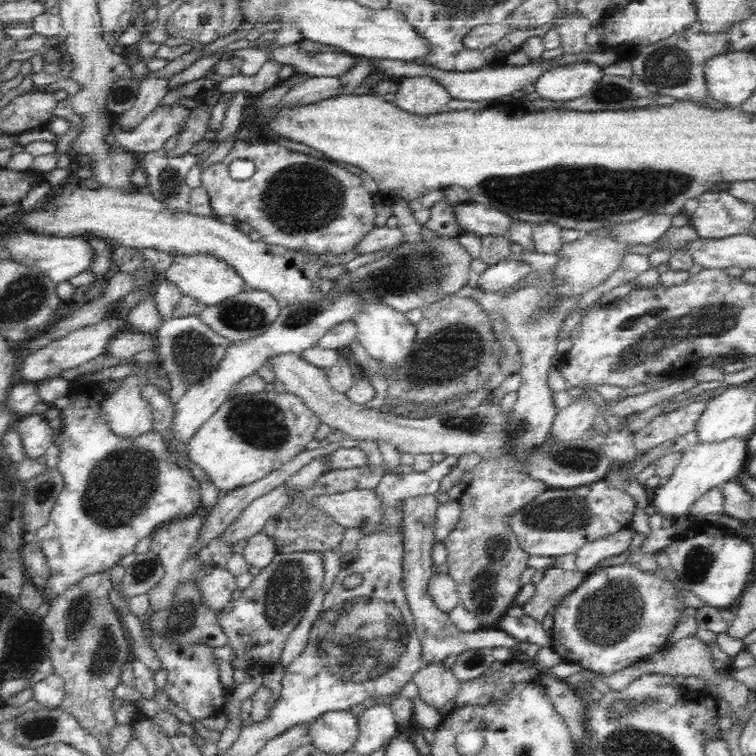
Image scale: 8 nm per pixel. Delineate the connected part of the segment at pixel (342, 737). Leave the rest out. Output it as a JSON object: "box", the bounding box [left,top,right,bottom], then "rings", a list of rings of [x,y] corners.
{"box":[311,709,359,754],"rings":[[[340,709],[324,712],[311,726],[313,744],[321,751],[338,754],[350,750],[359,737],[357,709]]]}

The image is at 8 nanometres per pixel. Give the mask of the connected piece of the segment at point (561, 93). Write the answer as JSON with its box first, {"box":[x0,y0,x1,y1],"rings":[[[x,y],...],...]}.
{"box":[532,62,602,101],"rings":[[[572,62],[540,72],[532,86],[544,100],[571,101],[582,97],[602,75],[597,65]]]}

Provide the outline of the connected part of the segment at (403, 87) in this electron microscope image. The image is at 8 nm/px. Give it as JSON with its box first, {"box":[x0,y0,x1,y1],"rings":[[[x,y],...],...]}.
{"box":[394,77,451,117],"rings":[[[406,77],[399,83],[396,96],[394,103],[414,117],[444,113],[444,106],[451,100],[444,87],[420,77]]]}

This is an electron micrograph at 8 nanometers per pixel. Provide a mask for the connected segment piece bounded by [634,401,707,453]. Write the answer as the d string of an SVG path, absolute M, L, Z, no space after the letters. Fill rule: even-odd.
M690 402L670 412L654 416L644 428L634 435L636 447L642 453L648 452L682 435L694 431L699 415L707 408L706 402Z

